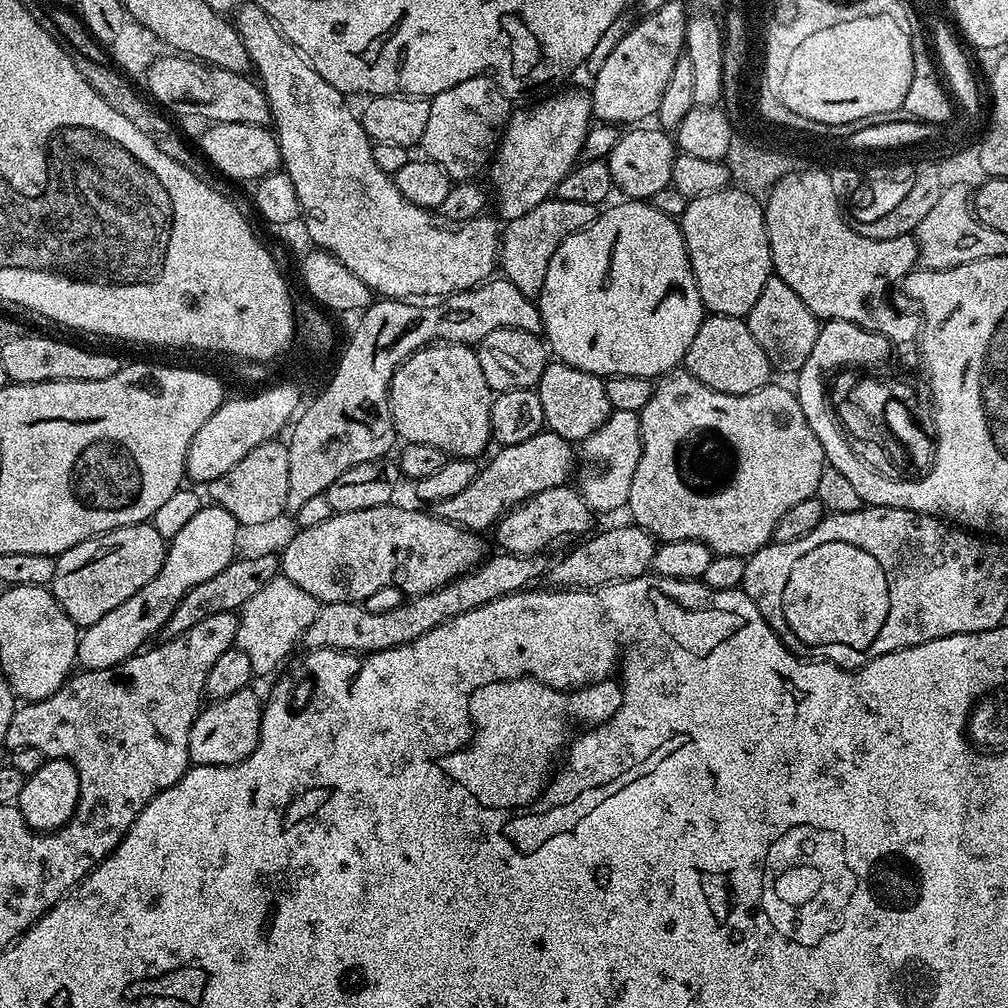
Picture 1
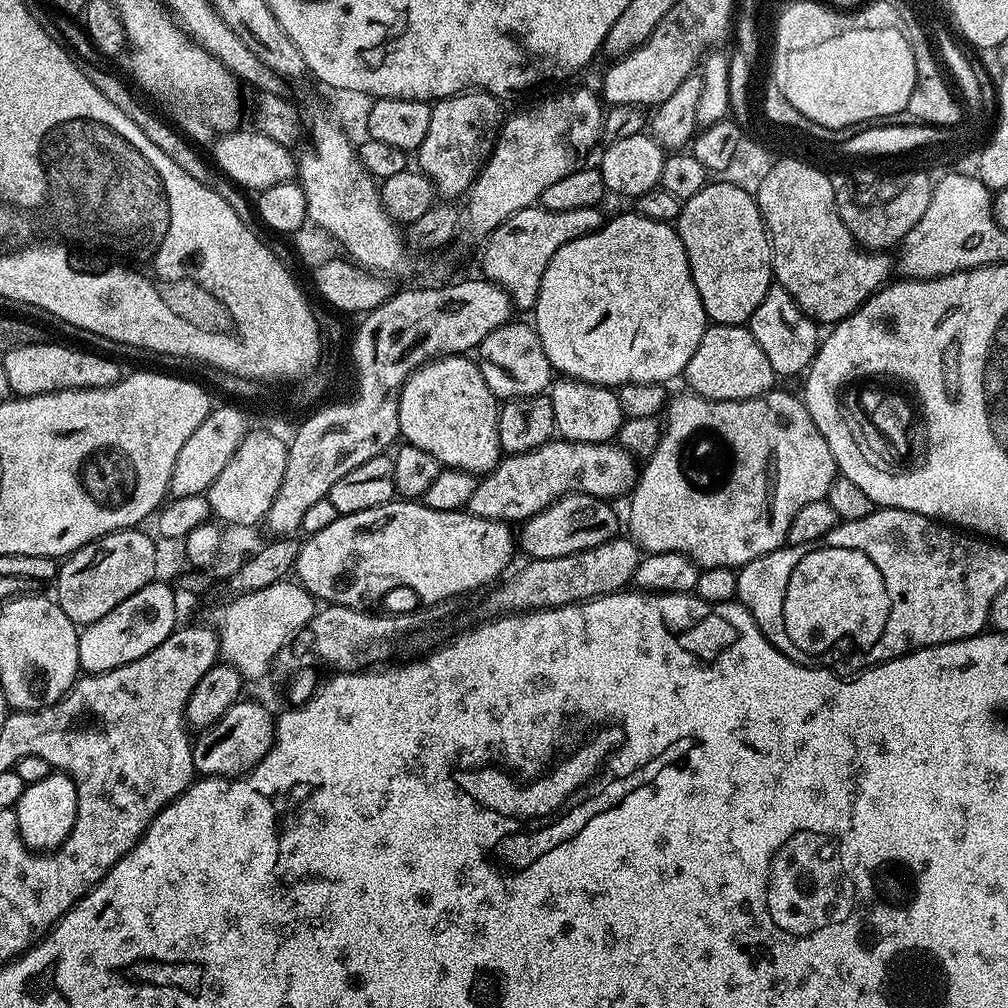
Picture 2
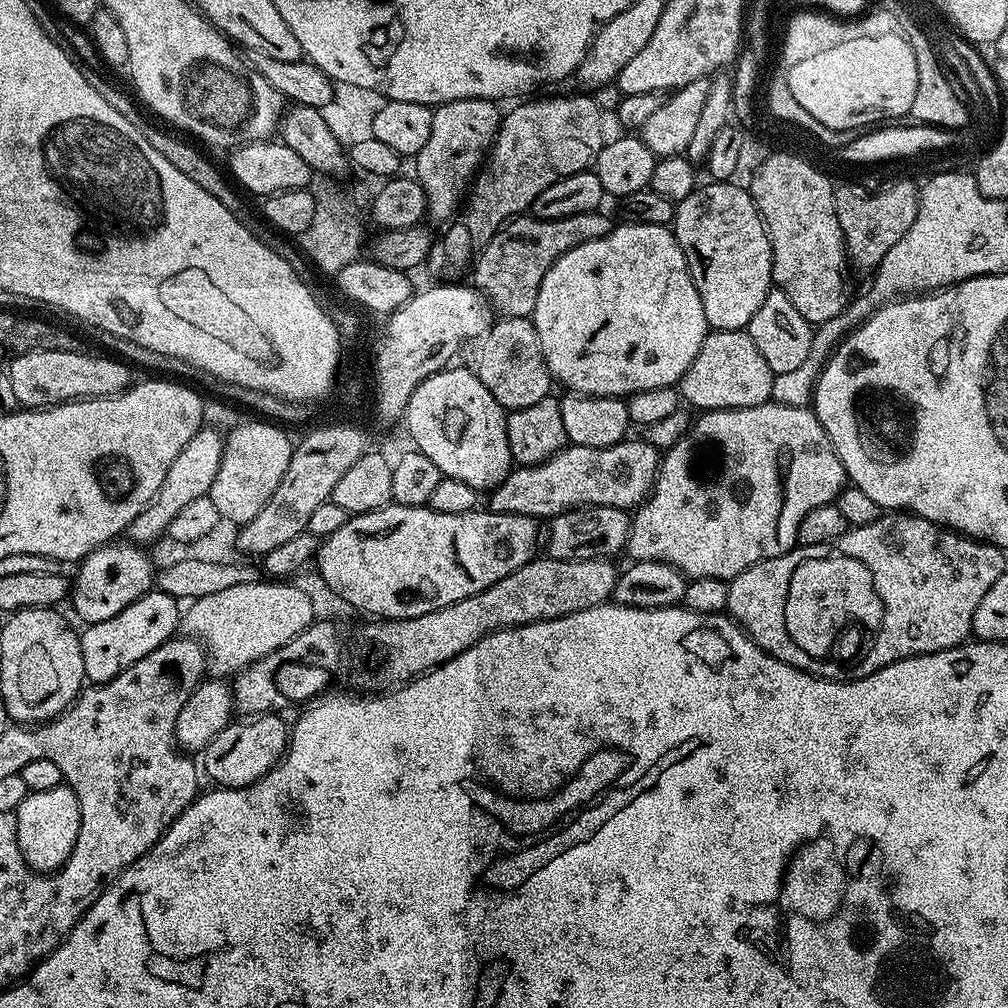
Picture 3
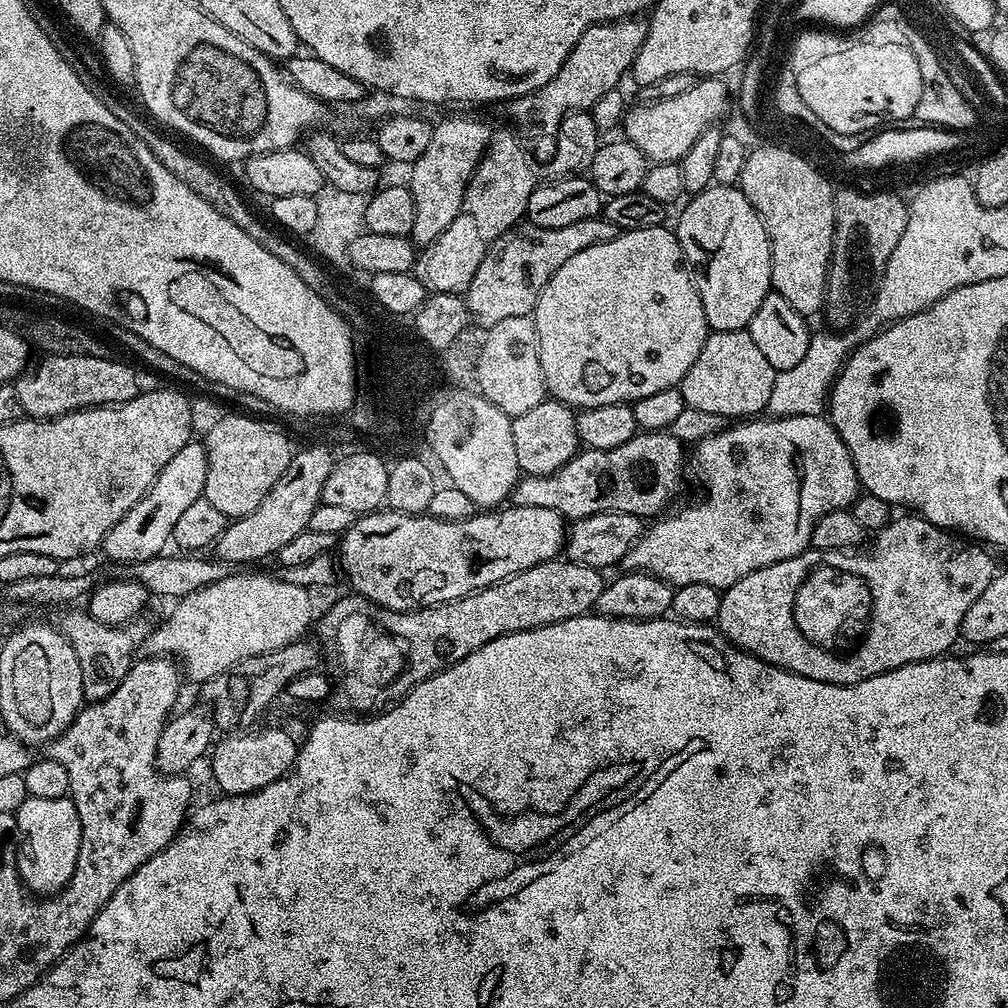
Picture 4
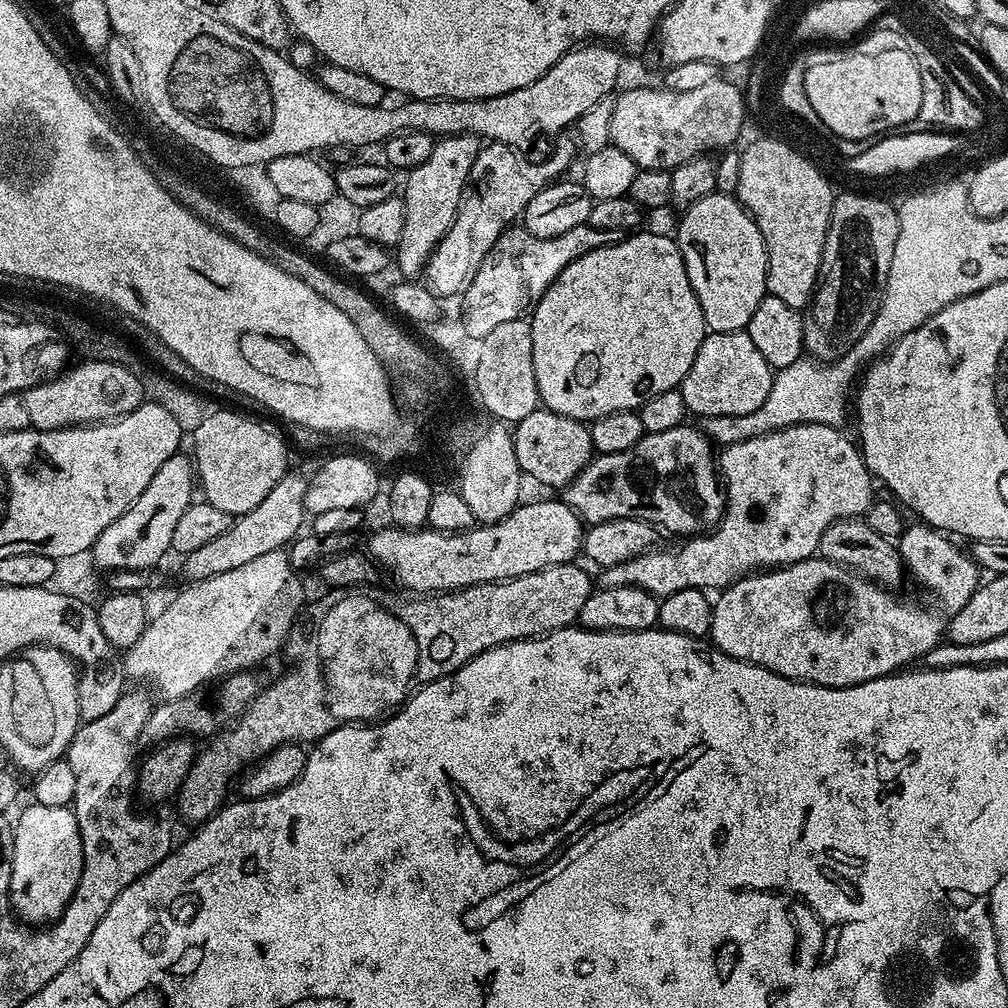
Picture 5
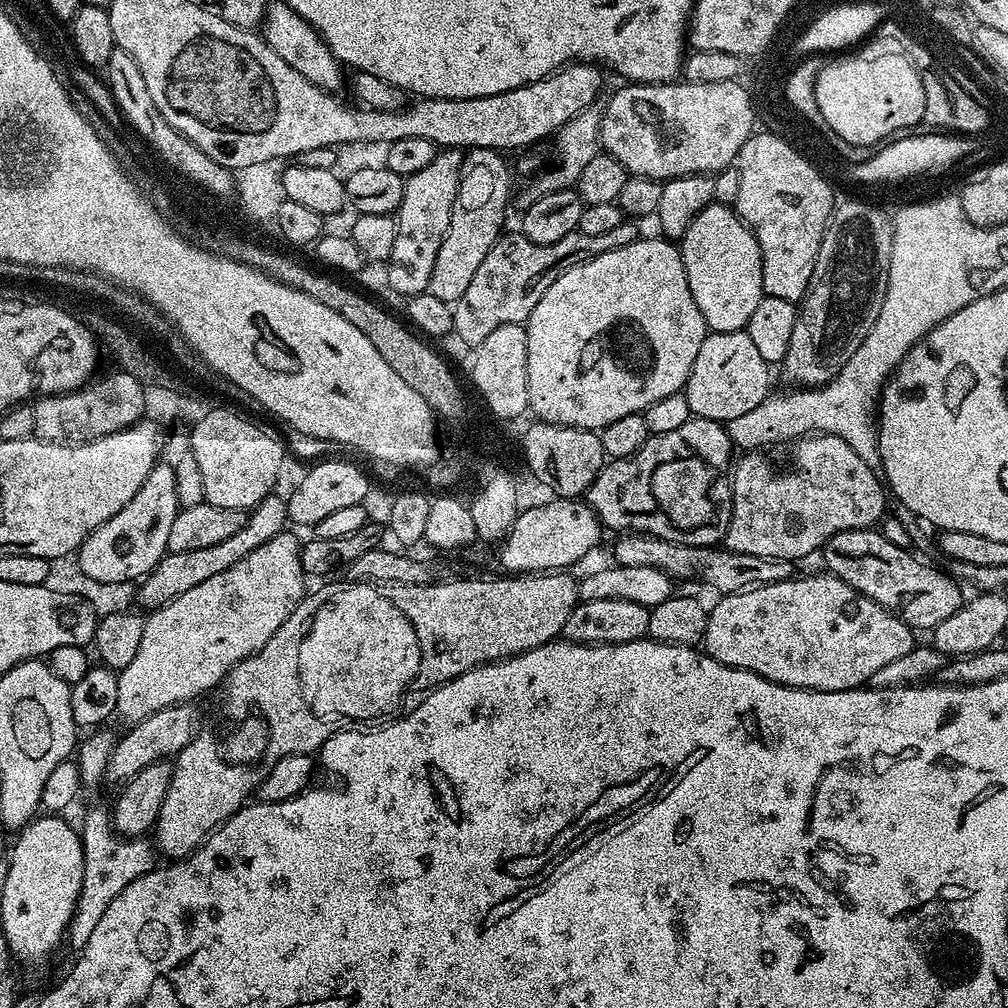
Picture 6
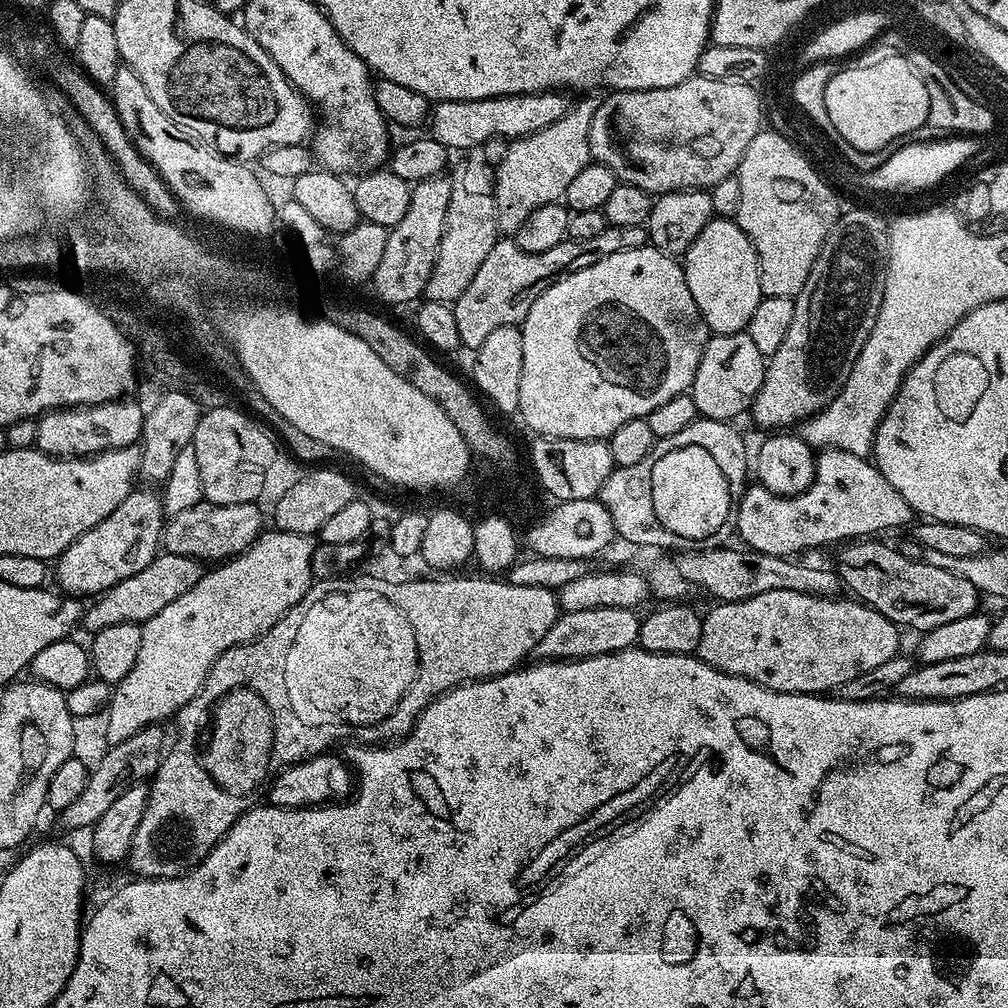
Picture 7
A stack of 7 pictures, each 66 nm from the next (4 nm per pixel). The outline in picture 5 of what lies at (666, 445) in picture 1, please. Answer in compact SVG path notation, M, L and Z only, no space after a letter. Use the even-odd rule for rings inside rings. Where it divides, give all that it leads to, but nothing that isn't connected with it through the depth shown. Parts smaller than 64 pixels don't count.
M795 424L777 432L762 434L758 438L750 438L746 442L727 445L718 456L718 471L726 497L724 517L720 523L707 534L685 539L681 548L657 546L651 552L644 552L626 562L618 562L618 566L603 569L599 573L600 580L598 576L599 587L638 586L663 598L687 588L723 590L753 570L813 559L826 526L839 520L863 517L874 499L874 477L868 471L864 456L853 437L843 436L842 433L840 428L831 428L825 424Z

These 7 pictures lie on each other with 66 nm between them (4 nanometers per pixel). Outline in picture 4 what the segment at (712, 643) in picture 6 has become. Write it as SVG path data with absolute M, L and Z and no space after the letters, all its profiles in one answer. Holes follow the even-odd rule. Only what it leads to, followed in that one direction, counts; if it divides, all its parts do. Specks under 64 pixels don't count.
M897 515L881 532L875 533L876 545L872 552L876 556L860 550L812 548L799 552L794 558L754 570L746 574L746 578L738 578L734 586L723 589L715 619L720 632L731 644L767 664L827 684L857 684L919 660L934 660L951 653L952 643L961 639L960 627L966 610L970 610L978 594L990 586L998 565L987 547L939 528L922 516L904 515L908 516ZM850 558L872 570L868 574L874 594L872 624L866 624L864 618L856 618L856 614L840 614L838 608L832 606L832 572L838 572L836 566L840 566L840 560Z

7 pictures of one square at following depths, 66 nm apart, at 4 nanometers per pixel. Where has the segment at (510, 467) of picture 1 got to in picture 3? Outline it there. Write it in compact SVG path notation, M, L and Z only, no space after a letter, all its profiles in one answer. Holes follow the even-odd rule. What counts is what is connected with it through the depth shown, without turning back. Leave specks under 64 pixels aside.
M625 438L620 443L605 448L568 444L541 464L521 464L513 467L508 477L497 488L491 489L489 496L492 497L489 498L487 507L502 514L522 514L537 518L561 516L563 512L569 512L572 508L588 508L592 504L635 510L648 499L656 481L658 449L648 443L647 439L632 439Z

